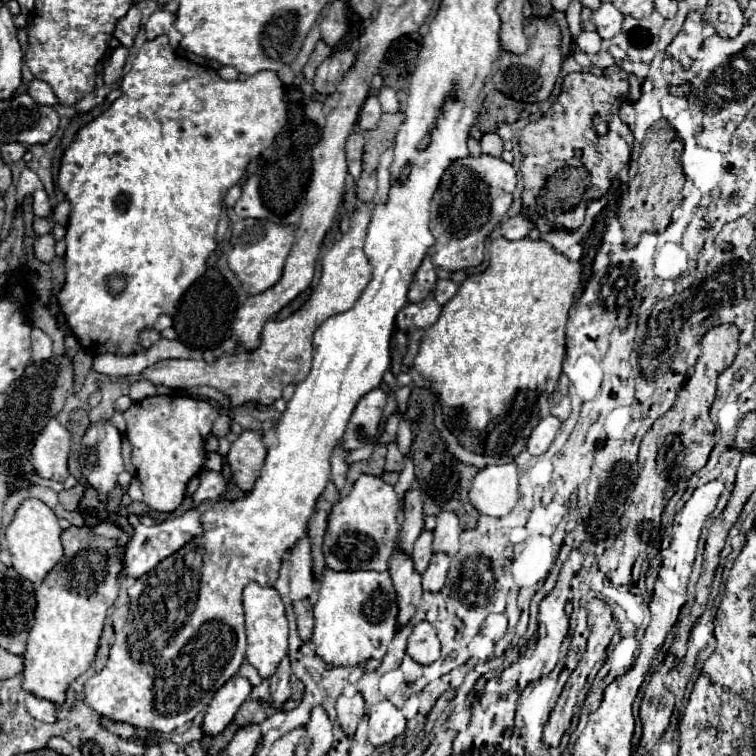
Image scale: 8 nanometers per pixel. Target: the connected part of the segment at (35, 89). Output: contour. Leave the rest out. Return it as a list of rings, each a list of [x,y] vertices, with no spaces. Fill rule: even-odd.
[[[38,79],[30,81],[28,95],[32,95],[32,99],[36,99],[36,103],[40,103],[40,105],[56,105],[58,103],[52,93],[52,87],[44,81],[38,81]]]

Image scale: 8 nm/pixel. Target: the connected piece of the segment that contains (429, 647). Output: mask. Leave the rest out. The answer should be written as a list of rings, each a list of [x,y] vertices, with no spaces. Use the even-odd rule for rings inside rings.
[[[422,621],[414,625],[408,637],[408,655],[420,665],[430,665],[440,657],[440,641],[432,623]]]

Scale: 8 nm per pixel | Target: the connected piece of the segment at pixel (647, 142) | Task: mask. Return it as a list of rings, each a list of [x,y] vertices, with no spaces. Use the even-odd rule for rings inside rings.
[[[666,119],[656,121],[642,141],[642,153],[638,163],[638,175],[630,181],[628,193],[622,197],[618,207],[618,219],[624,229],[624,243],[634,247],[642,233],[660,233],[668,227],[672,219],[672,211],[678,207],[682,199],[682,185],[684,185],[684,171],[680,165],[682,155],[682,141],[676,131],[670,127]]]

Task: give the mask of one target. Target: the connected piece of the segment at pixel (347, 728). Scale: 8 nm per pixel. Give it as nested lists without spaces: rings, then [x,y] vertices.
[[[356,691],[342,693],[336,701],[336,721],[342,727],[342,731],[352,739],[356,733],[358,721],[364,717],[364,699]]]

